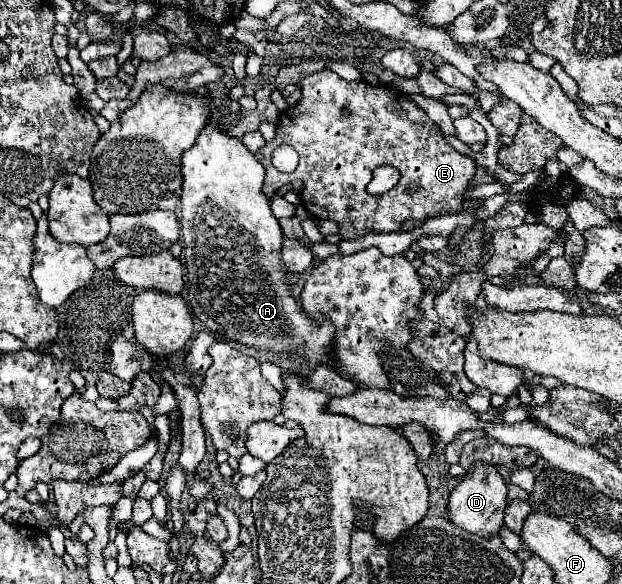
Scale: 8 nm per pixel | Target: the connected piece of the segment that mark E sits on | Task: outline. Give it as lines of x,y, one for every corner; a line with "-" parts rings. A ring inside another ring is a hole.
319,70
307,76
301,82
303,100
291,108
287,108
279,116
277,136
267,142
261,150
255,152
257,160
263,164
266,175
263,186
264,194
271,198
283,185
301,180
301,204
315,220
331,220
339,226
339,236
345,240
361,238
367,234
387,234
401,232
403,222
415,220
425,222
429,218
441,214
455,214
463,206
463,192
467,190
469,180
475,176
475,162
455,152
445,140
437,124
421,112
405,94
397,94
395,88
389,86
371,86
367,82
347,82
339,74
331,70
-
349,108
351,116
343,116
341,110
-
281,144
289,144
299,154
299,166
293,174
277,172
271,162
273,150
-
377,166
395,166
401,172
399,184
381,196
367,194
367,184
371,180
371,170
-
409,186
417,186
417,192
409,192

